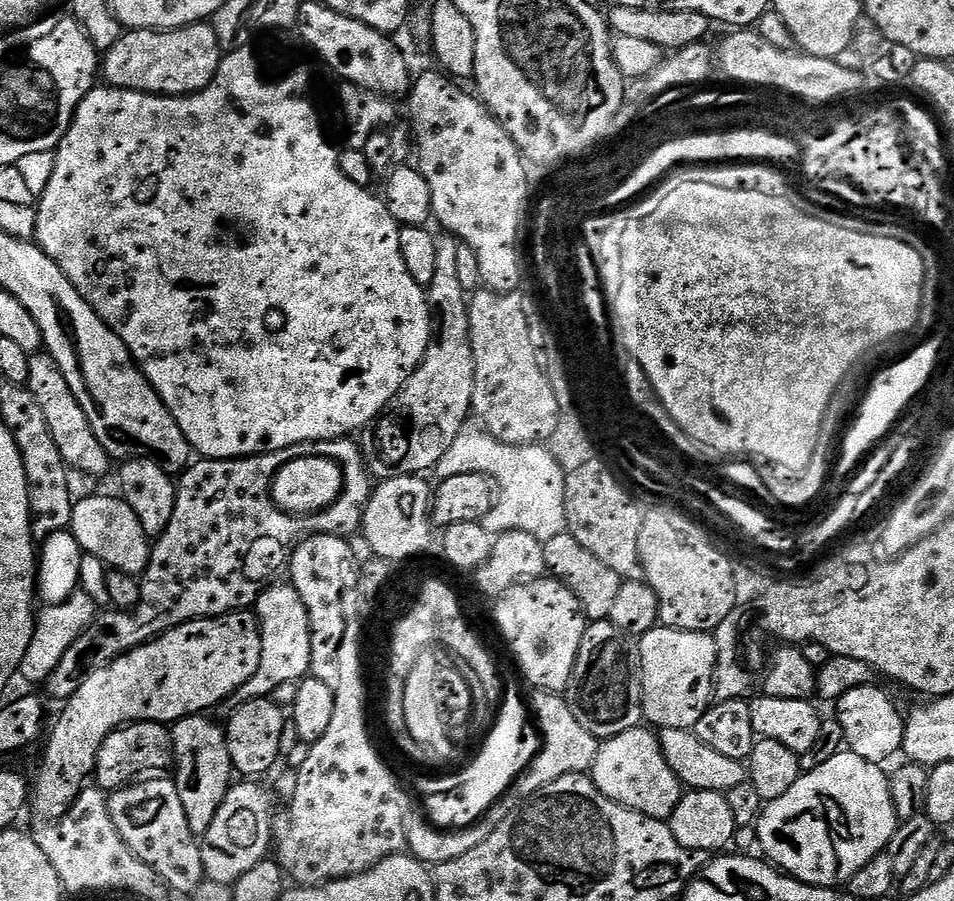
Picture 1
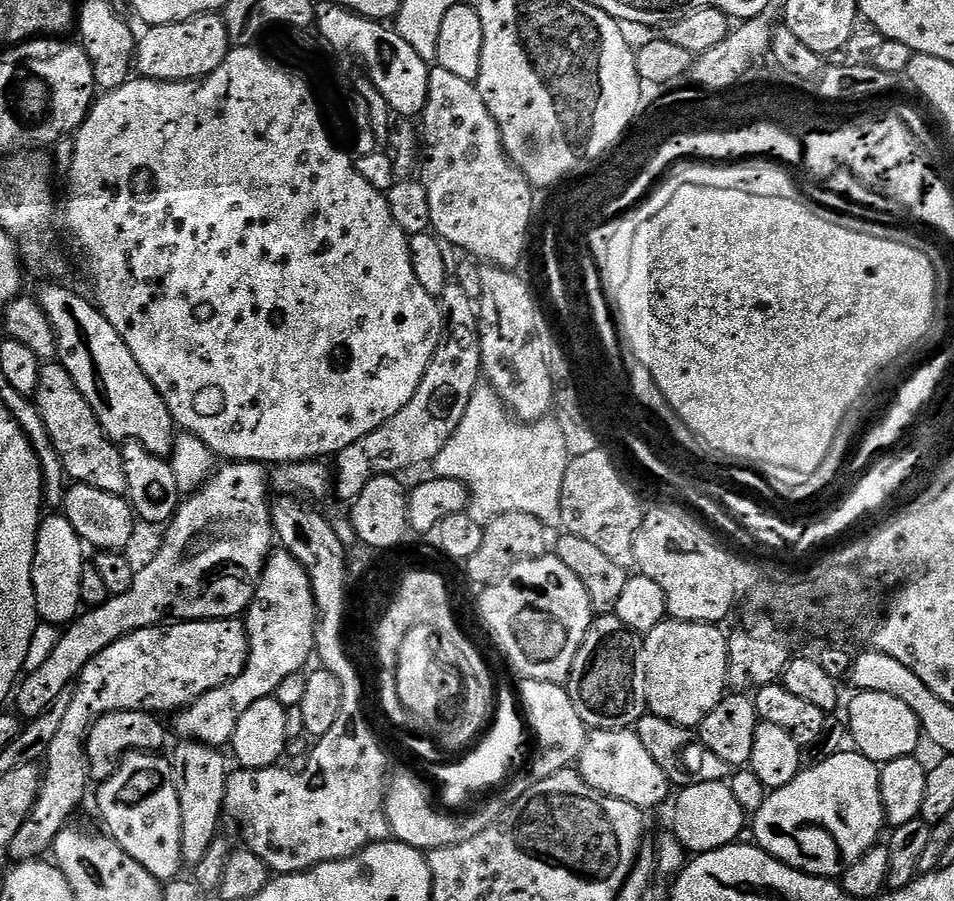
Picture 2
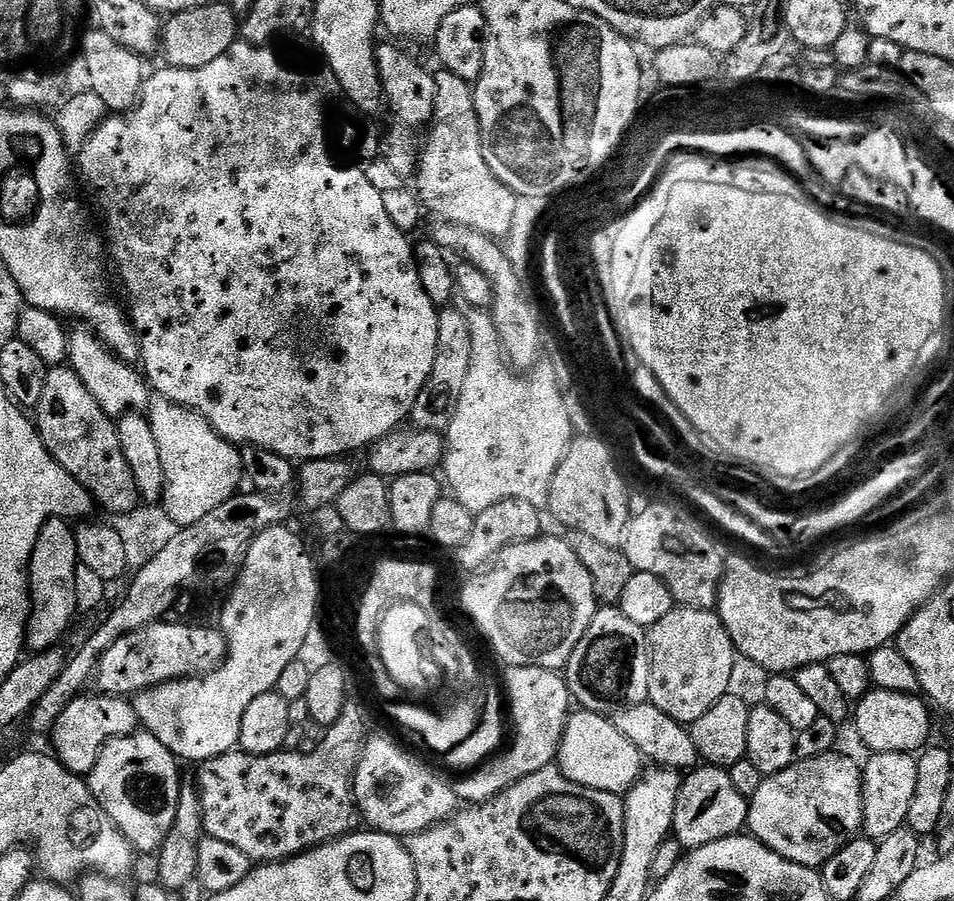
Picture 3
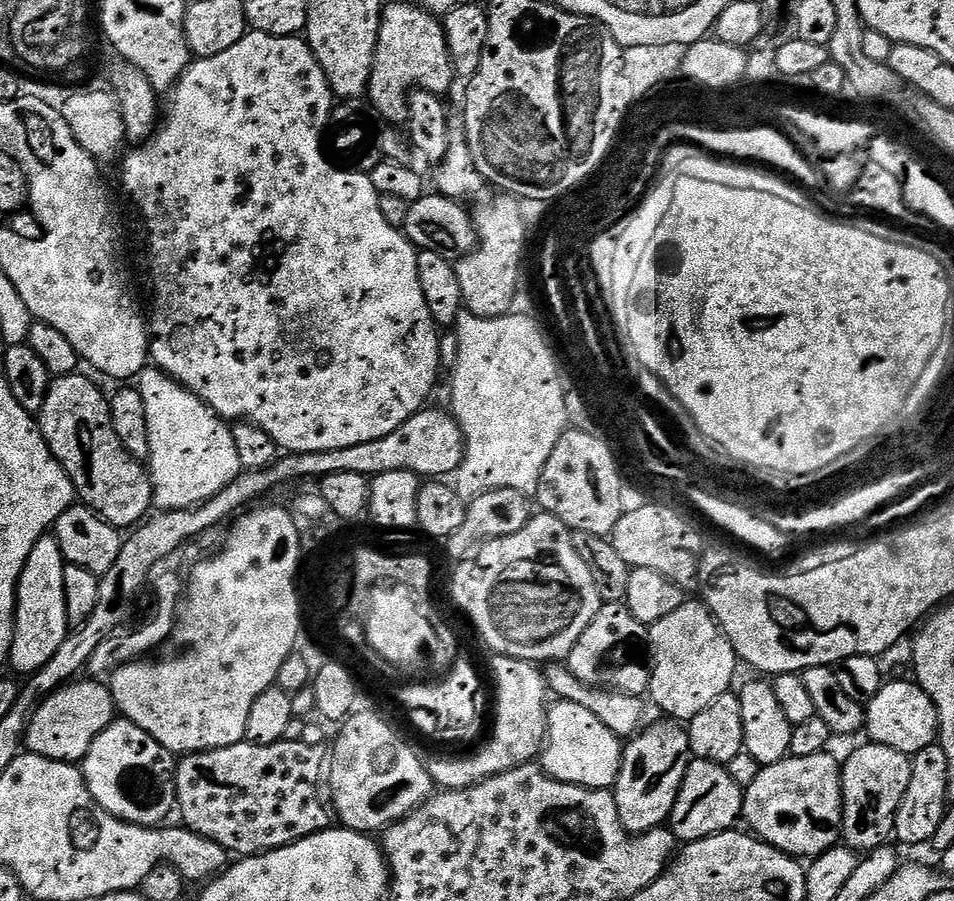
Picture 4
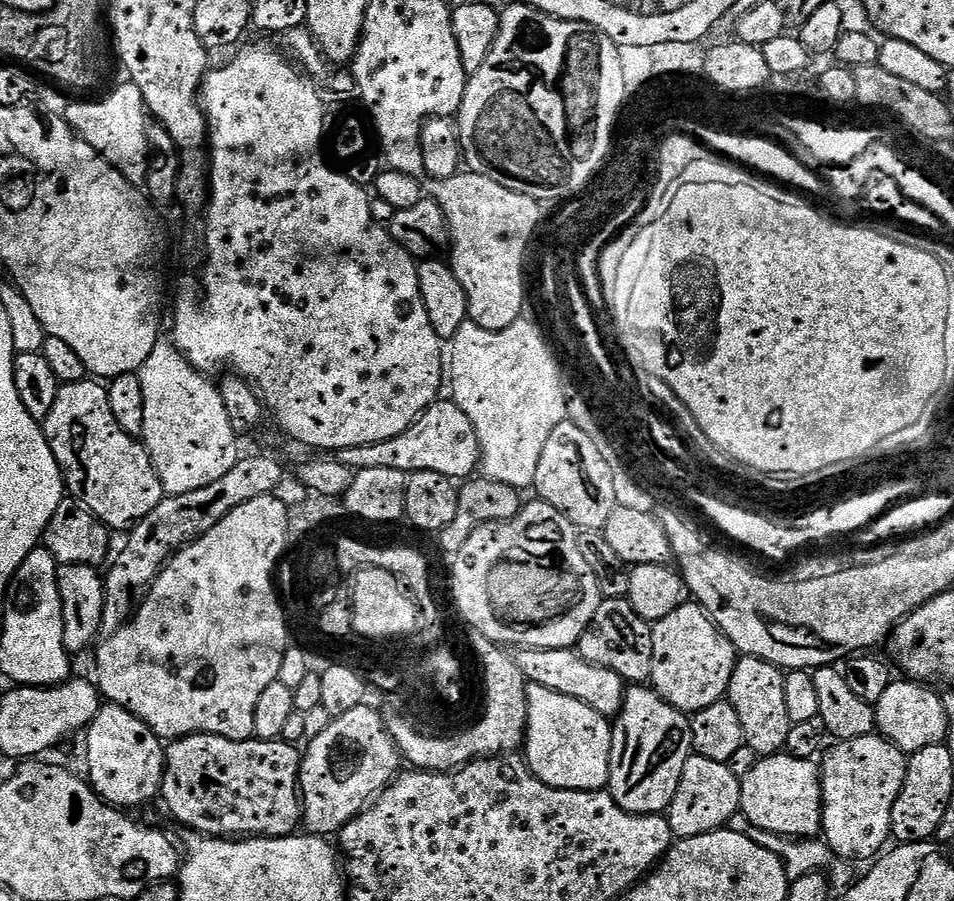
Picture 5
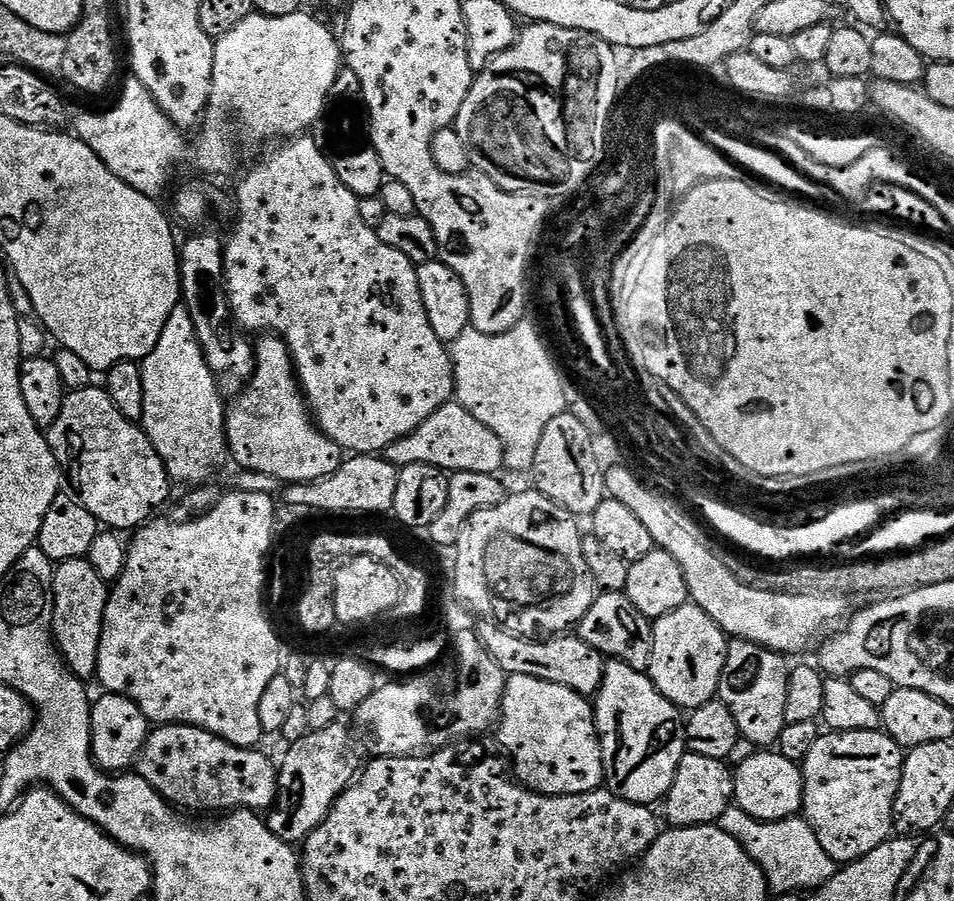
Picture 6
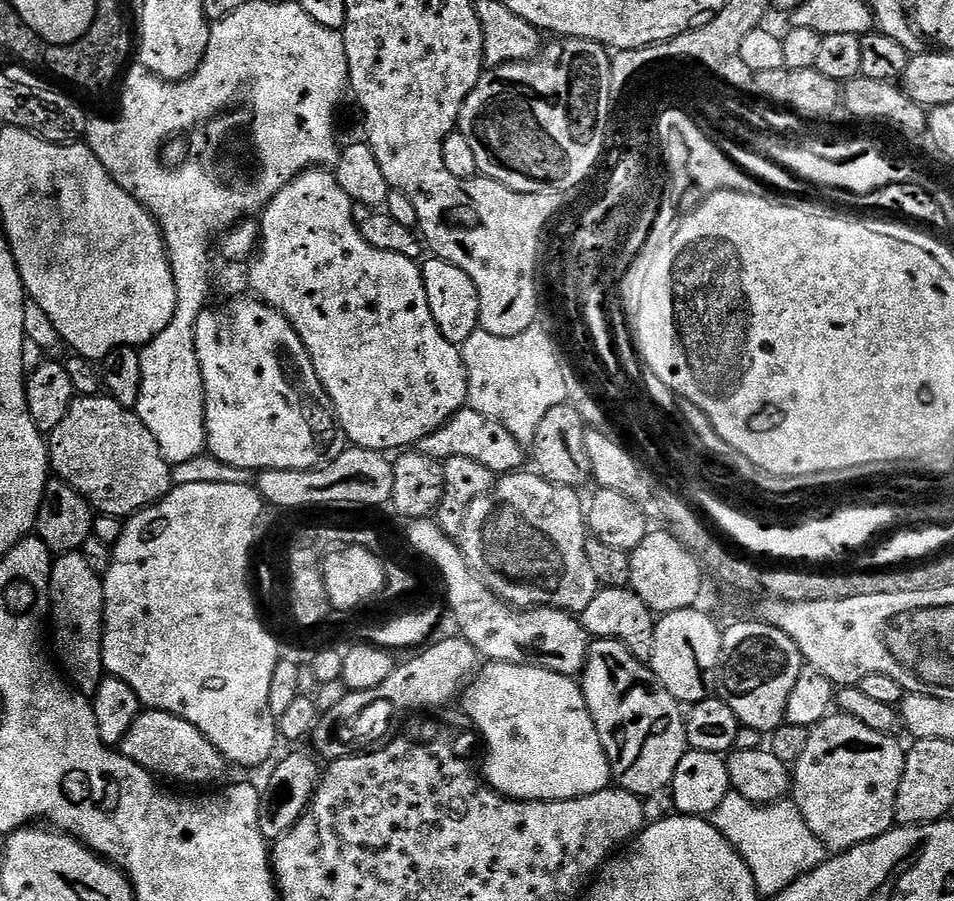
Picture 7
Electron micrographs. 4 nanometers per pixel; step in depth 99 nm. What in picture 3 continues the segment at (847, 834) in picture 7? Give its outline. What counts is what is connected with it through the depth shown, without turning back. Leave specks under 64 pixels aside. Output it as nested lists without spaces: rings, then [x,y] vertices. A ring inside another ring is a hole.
[[[878,752],[871,757],[872,761],[862,768],[864,778],[864,827],[863,835],[869,840],[882,841],[894,830],[905,827],[910,814],[910,804],[914,802],[914,792],[918,790],[917,757],[910,752]]]

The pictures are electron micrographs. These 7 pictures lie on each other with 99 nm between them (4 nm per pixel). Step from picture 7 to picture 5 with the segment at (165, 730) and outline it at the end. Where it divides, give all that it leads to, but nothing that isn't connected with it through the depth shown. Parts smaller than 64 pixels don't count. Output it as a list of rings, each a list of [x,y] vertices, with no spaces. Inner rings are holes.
[[[196,732],[192,736],[184,736],[181,740],[173,740],[167,745],[166,751],[164,753],[164,781],[160,787],[160,796],[164,804],[168,807],[168,812],[177,820],[180,824],[185,824],[185,829],[191,830],[193,832],[199,832],[206,836],[215,836],[217,838],[251,838],[254,836],[290,836],[293,835],[301,827],[302,824],[302,807],[301,807],[301,793],[300,793],[300,762],[301,762],[302,752],[299,747],[295,744],[287,744],[283,738],[279,740],[231,740],[225,736],[215,736],[214,734],[206,734],[205,732]]]

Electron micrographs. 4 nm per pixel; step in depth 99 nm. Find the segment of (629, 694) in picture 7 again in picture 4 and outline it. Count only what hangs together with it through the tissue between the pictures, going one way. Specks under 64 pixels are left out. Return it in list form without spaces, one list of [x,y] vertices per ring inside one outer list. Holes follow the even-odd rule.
[[[649,723],[643,732],[624,744],[624,758],[614,795],[622,826],[629,834],[649,832],[669,823],[678,790],[686,778],[690,760],[687,731],[679,723]]]

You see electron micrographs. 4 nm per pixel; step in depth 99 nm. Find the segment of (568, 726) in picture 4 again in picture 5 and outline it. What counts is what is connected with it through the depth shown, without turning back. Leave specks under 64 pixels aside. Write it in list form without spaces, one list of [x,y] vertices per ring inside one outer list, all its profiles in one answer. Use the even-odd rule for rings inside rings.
[[[528,684],[527,690],[527,737],[523,743],[522,752],[528,761],[528,769],[542,782],[562,790],[599,792],[607,789],[612,749],[612,724],[609,717],[598,714],[598,710],[590,710],[590,706],[578,702],[578,698],[566,698],[566,694],[546,690],[546,686]]]

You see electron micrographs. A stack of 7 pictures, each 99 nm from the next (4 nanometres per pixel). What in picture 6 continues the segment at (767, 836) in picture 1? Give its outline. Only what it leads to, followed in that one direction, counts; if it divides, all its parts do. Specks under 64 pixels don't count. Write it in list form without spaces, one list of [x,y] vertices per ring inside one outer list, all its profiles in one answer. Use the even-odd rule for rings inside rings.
[[[757,750],[743,758],[745,760],[740,765],[735,765],[732,777],[735,807],[746,810],[746,814],[759,820],[791,820],[799,817],[804,807],[804,773],[801,765],[778,750]]]

